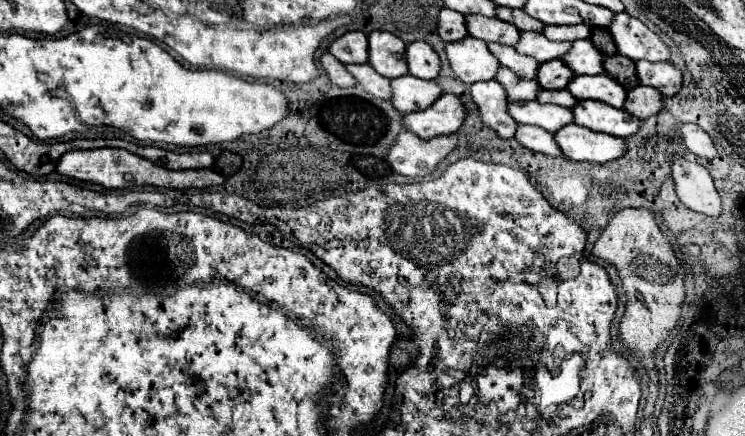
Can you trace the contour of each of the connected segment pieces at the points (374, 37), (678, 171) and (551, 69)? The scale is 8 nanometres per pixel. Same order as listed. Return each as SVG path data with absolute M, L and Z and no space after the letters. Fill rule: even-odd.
M390 32L368 34L368 64L384 78L398 78L408 74L404 62L404 42Z
M674 156L672 180L678 200L686 204L690 210L702 212L706 216L720 214L720 196L704 166L690 162L684 156Z
M550 60L540 64L536 80L540 84L540 88L546 90L562 90L566 88L566 84L572 80L572 72L568 70L568 66L564 66L564 62L560 60Z

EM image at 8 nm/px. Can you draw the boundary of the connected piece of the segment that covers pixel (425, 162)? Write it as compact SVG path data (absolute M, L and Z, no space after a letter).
M400 132L394 144L386 150L386 162L394 172L402 176L426 176L442 158L454 150L454 146L456 134L422 140L412 132Z

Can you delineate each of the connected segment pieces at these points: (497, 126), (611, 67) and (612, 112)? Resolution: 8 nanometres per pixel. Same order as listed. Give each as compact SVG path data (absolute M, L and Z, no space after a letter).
M488 80L488 82L474 82L468 88L468 92L478 108L482 124L494 130L500 138L512 138L518 124L506 112L508 100L504 88L494 80Z
M620 54L604 58L604 72L608 76L612 76L626 90L632 90L632 88L636 88L640 84L640 80L636 78L634 62L628 60L628 58L620 58Z
M578 100L572 106L572 116L578 126L620 138L626 138L640 128L640 120L626 114L626 110L618 110L596 100Z

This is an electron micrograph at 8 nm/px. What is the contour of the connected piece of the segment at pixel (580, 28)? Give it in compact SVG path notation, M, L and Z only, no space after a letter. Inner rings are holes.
M576 24L576 26L544 26L542 34L548 40L568 40L568 42L574 42L574 40L580 40L580 38L588 38L590 26L584 26L584 24Z

